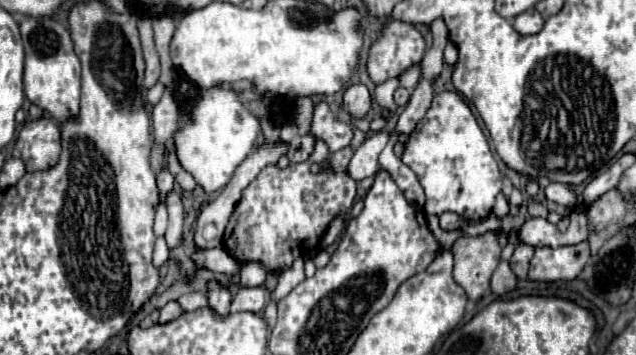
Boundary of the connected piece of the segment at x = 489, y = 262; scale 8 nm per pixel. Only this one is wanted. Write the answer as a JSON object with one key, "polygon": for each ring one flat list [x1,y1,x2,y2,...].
{"polygon":[[497,231,477,237,461,237,451,253,455,257,453,279,461,285,471,301,479,301,489,291,489,279,501,261,501,245]]}

